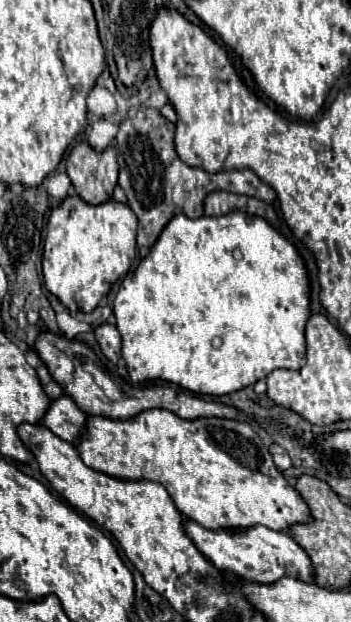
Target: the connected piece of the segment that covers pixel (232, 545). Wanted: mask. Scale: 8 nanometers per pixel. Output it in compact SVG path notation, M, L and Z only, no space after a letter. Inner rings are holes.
M193 520L183 522L185 534L197 546L197 550L211 560L217 570L231 570L245 582L259 582L259 584L273 584L283 576L293 576L303 582L313 582L311 562L305 550L291 538L287 530L271 530L267 526L251 526L251 528L237 528L237 530L209 530Z

